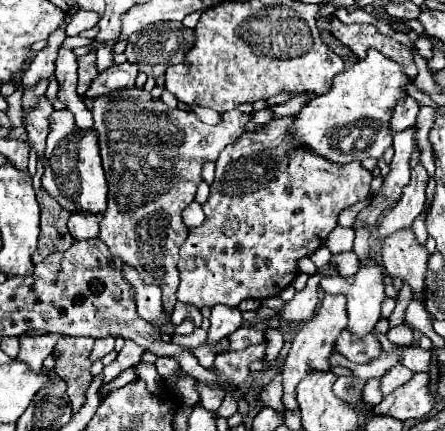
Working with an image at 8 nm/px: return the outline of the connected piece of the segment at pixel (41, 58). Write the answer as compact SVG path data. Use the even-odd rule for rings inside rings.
M62 25L62 29L56 29L56 31L48 37L48 45L46 45L42 51L36 53L36 57L32 59L32 63L30 63L28 69L24 71L24 75L22 75L22 91L28 91L30 87L34 87L34 85L36 85L38 81L42 81L42 79L52 79L52 77L54 77L54 61L56 61L56 55L58 55L60 43L62 43L64 37L66 37L64 27L66 27L66 25Z

